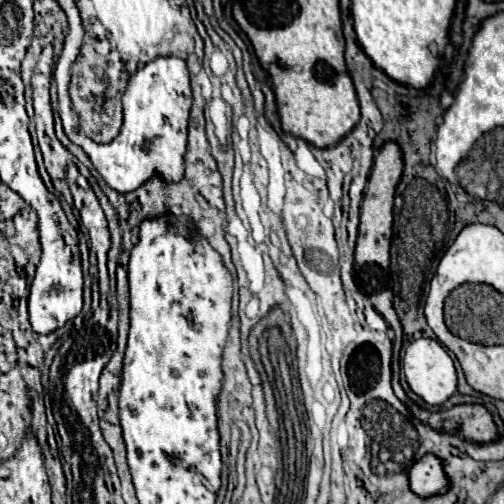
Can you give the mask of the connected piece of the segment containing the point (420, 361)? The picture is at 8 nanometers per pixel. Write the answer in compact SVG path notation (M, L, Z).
M419 338L419 340L411 342L409 348L407 348L407 352L405 352L403 370L405 370L405 378L407 378L409 388L417 396L421 396L427 404L431 404L431 406L445 404L455 394L455 390L457 390L455 364L453 364L451 356L447 354L447 350L437 340Z

